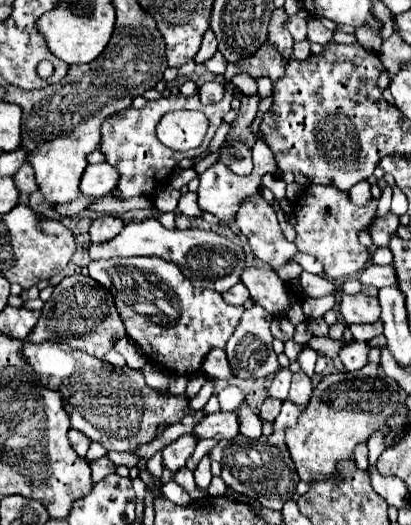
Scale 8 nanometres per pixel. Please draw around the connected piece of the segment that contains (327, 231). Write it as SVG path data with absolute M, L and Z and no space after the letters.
M309 185L299 195L299 199L295 201L295 215L297 215L297 225L295 225L297 239L295 239L295 245L297 245L297 249L301 253L313 255L317 261L321 261L327 277L333 277L333 279L351 277L357 271L365 269L365 265L369 261L369 251L367 251L367 247L363 247L359 243L357 237L373 221L375 211L377 211L377 199L369 199L365 205L355 205L355 203L351 203L349 195L347 193L339 193L339 189L327 189L325 185Z

